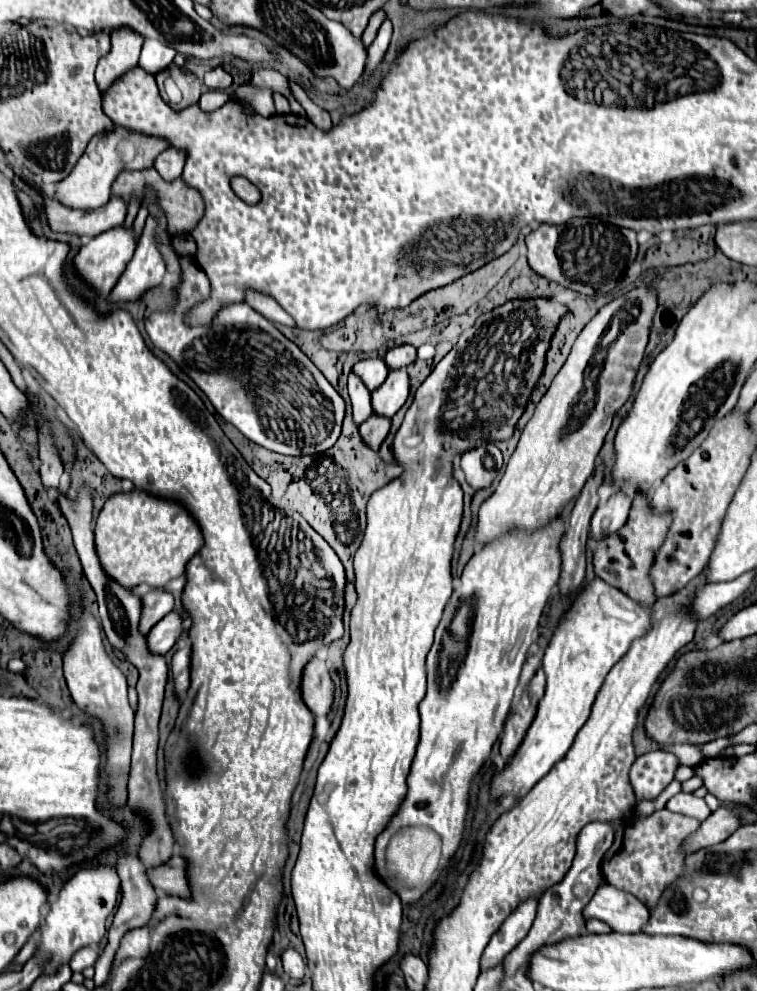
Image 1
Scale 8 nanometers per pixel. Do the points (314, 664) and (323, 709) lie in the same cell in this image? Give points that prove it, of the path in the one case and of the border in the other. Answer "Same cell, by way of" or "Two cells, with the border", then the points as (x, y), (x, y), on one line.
Same cell, by way of (318, 700)

